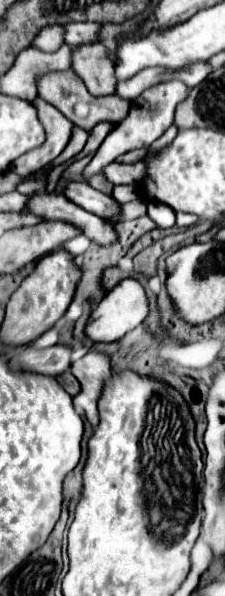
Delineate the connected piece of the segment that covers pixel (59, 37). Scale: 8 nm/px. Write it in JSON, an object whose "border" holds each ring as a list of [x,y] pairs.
{"border":[[[53,25],[53,27],[45,27],[33,41],[33,45],[41,51],[57,51],[65,39],[63,39],[63,33],[65,33],[65,27],[59,27],[59,25]]]}

